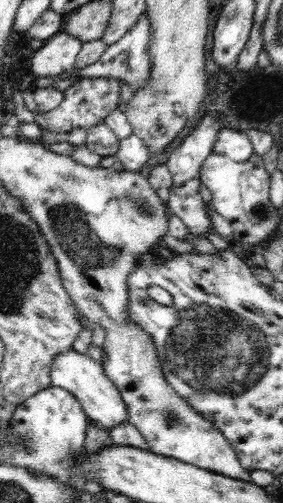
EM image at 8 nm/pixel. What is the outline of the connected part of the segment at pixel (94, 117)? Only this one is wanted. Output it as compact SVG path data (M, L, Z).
M114 77L83 78L65 90L62 104L47 113L36 113L35 122L38 126L52 132L70 132L74 128L90 128L94 124L102 124L102 120L118 107L120 83Z

